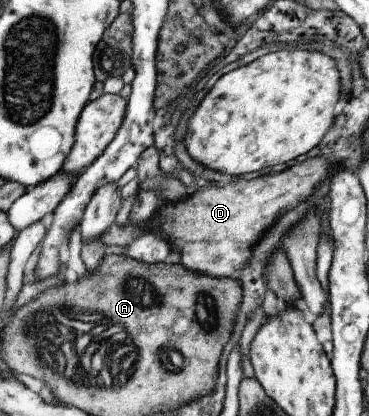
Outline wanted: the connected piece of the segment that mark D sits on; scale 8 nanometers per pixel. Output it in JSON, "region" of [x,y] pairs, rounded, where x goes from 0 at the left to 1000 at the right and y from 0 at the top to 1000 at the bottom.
{"region":[[[864,375],[837,380],[824,389],[805,392],[745,421],[715,421],[683,433],[645,433],[612,447],[556,445],[523,462],[509,478],[453,490],[434,502],[407,529],[369,538],[344,531],[336,541],[301,538],[274,565],[271,584],[295,594],[298,601],[333,603],[347,596],[371,572],[390,560],[415,558],[450,572],[463,587],[469,603],[488,615],[488,635],[507,647],[531,649],[547,659],[566,659],[585,668],[631,666],[631,656],[656,647],[680,623],[683,603],[694,584],[740,546],[740,538],[783,502],[794,502],[821,478],[843,474],[864,440],[894,425],[886,418],[892,377]]]}

